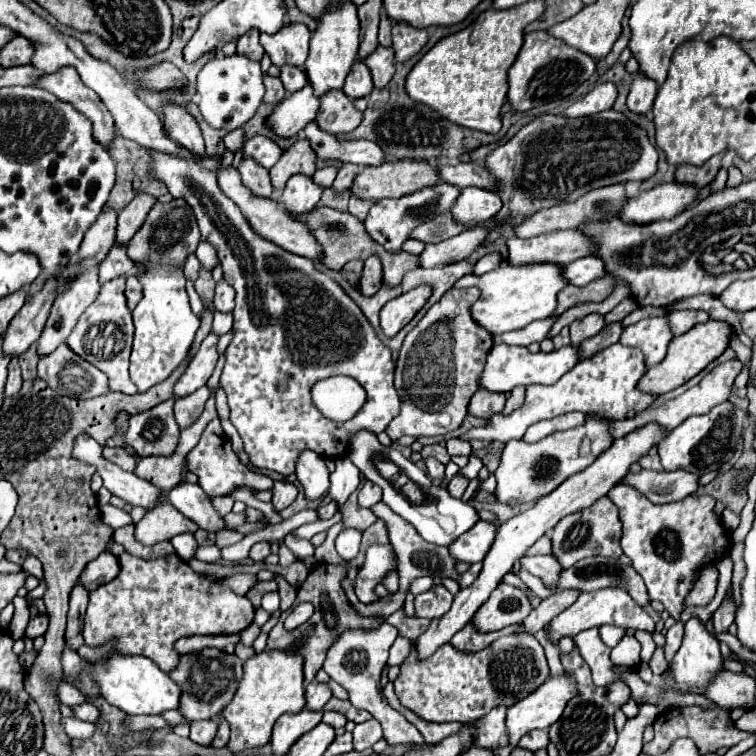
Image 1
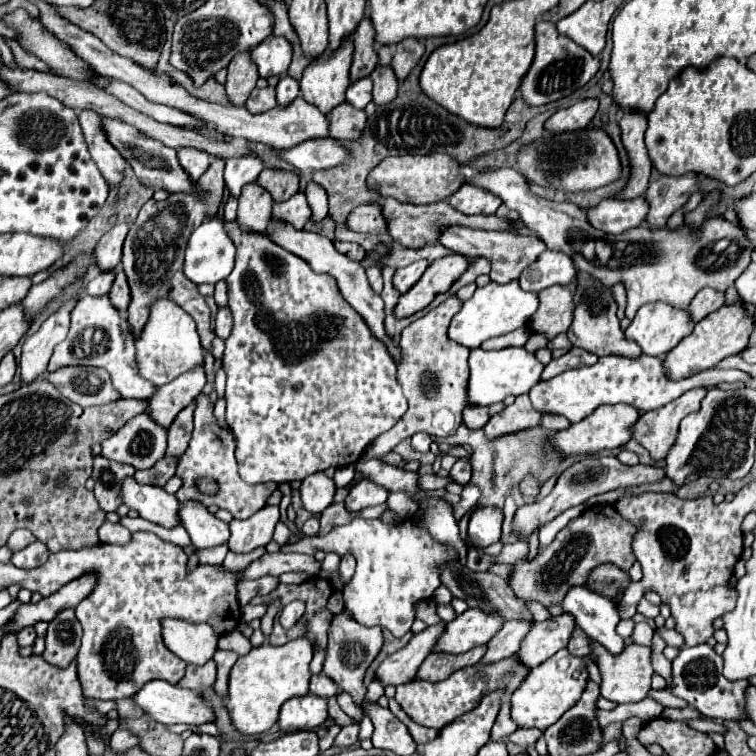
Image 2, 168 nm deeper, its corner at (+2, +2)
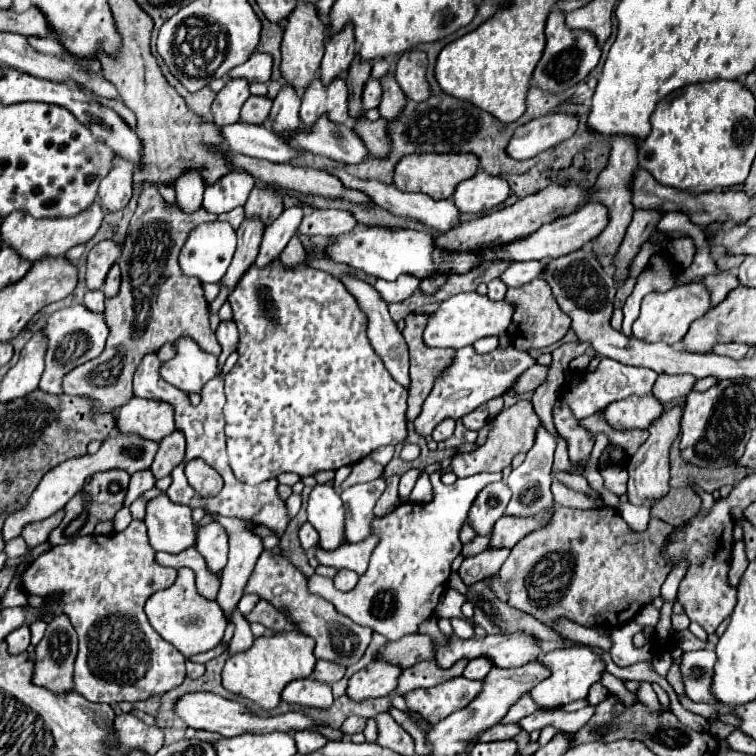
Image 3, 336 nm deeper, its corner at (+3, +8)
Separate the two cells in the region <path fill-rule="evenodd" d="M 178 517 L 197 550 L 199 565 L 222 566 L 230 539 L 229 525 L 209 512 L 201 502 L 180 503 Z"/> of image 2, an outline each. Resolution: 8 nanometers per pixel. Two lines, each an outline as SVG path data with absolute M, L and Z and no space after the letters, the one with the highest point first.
M191 500L180 503L178 517L189 533L192 547L195 550L228 544L229 525L210 513L201 502Z
M228 544L210 547L209 549L197 550L199 565L222 566L225 555L227 555L228 551Z

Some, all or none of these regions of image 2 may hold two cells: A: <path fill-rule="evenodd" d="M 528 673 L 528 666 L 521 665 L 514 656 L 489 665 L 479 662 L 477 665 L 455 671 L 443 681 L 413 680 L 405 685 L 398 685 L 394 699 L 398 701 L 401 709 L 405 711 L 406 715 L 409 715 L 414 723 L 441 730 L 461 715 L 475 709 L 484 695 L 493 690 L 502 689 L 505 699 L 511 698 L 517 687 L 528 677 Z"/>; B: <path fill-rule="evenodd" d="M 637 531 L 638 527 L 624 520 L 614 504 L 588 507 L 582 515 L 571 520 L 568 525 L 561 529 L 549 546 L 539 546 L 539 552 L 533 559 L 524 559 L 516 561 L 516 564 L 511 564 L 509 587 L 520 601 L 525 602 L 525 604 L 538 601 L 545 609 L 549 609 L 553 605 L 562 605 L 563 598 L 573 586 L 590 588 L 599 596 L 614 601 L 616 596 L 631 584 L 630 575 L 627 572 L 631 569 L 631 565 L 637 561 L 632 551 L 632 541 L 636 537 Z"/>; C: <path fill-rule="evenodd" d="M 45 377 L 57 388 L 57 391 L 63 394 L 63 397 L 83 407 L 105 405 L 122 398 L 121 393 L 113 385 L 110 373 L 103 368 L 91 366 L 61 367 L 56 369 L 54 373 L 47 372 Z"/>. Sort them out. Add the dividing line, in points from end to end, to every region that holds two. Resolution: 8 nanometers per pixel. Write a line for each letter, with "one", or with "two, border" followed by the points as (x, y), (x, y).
A: one
B: two, border (626, 572), (615, 564), (607, 562), (599, 564), (586, 578), (588, 587)
C: one

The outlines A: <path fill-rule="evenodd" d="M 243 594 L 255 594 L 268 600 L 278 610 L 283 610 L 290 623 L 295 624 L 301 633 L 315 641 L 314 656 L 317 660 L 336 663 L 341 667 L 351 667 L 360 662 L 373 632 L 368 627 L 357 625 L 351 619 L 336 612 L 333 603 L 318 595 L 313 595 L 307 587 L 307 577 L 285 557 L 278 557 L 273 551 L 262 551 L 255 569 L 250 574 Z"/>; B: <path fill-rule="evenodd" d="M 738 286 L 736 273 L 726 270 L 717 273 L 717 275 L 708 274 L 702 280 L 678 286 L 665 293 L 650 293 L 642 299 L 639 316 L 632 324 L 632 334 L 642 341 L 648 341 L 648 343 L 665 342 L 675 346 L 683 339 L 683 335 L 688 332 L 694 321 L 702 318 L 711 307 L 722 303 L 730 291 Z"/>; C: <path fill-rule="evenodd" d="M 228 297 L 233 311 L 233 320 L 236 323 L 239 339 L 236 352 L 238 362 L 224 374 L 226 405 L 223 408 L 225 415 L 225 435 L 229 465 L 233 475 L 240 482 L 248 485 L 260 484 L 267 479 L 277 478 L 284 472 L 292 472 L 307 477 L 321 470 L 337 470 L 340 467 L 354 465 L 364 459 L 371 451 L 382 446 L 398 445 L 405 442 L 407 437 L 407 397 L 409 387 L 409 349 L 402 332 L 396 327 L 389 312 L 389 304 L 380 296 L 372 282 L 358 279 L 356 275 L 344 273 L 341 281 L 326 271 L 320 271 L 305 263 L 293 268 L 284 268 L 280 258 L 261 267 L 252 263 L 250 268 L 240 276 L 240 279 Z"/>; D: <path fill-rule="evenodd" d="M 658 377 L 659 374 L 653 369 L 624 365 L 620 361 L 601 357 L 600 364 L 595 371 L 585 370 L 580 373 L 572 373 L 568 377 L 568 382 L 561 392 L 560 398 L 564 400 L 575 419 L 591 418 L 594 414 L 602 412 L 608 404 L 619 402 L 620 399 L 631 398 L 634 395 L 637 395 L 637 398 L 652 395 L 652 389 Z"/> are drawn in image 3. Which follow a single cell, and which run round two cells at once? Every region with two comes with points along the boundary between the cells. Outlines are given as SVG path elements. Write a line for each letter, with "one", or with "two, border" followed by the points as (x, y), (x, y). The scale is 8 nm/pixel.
A: one
B: two, border (701, 280), (707, 290), (711, 306)
C: two, border (341, 281), (363, 312), (366, 335), (371, 347), (389, 373), (407, 388)
D: one

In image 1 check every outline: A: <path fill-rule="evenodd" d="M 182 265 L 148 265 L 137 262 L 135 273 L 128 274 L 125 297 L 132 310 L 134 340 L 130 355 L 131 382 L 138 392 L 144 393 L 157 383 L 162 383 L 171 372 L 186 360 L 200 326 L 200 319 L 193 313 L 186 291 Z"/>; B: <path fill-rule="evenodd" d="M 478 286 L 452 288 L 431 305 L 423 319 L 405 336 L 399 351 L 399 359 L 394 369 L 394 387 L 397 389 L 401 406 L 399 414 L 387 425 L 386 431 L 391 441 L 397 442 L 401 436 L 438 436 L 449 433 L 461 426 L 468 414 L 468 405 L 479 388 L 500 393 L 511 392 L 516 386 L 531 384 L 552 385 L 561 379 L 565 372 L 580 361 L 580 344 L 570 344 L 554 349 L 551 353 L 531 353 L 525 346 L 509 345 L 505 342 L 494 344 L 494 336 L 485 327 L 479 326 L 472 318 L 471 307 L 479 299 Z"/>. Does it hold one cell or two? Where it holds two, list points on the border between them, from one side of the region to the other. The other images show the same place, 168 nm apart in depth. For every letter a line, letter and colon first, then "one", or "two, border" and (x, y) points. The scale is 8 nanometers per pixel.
A: two, border (135, 273), (141, 286), (141, 298), (131, 309)
B: two, border (494, 344), (487, 352), (483, 370), (479, 376), (480, 387)

